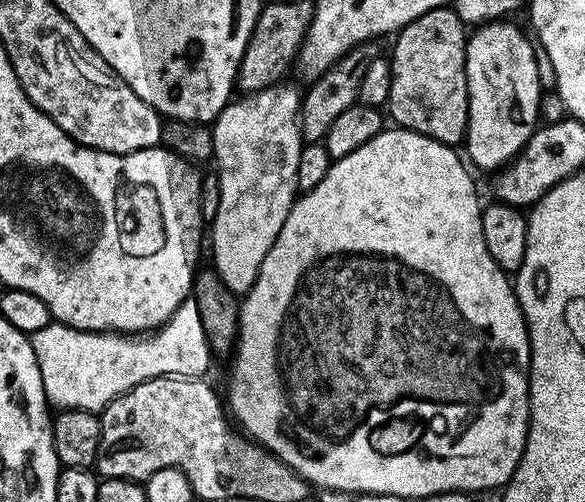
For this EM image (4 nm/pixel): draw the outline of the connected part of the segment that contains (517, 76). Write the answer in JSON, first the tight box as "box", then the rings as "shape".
{"box":[463,19,543,171],"shape":[[[498,19],[495,21],[487,21],[483,25],[476,26],[468,34],[465,42],[465,74],[467,75],[467,91],[469,92],[469,122],[467,123],[467,131],[465,132],[465,140],[463,142],[463,149],[469,152],[468,160],[478,165],[481,169],[489,169],[488,171],[496,171],[503,165],[509,164],[521,149],[527,143],[527,139],[531,139],[534,129],[539,125],[539,114],[541,111],[541,103],[543,100],[543,86],[541,83],[541,76],[537,70],[537,60],[535,59],[535,45],[529,37],[517,25],[512,25],[512,20]]]}

